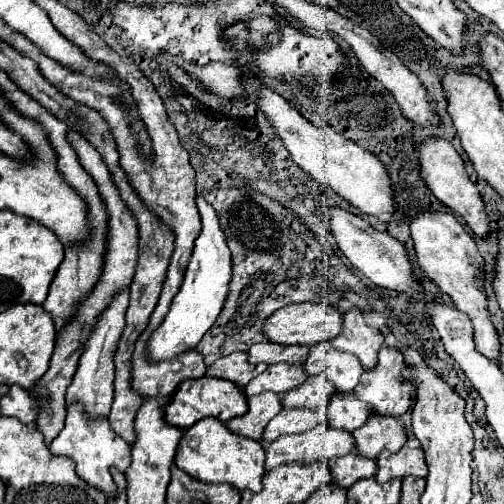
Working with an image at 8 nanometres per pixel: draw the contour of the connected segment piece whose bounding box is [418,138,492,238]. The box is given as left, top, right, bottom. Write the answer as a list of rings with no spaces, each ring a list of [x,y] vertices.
[[[428,138],[422,142],[422,146],[418,146],[418,158],[420,158],[420,174],[424,178],[424,182],[428,184],[428,188],[432,190],[432,194],[446,204],[452,212],[460,214],[466,224],[470,226],[472,234],[480,236],[480,238],[488,238],[490,236],[490,216],[486,212],[484,200],[478,192],[478,188],[470,182],[468,172],[464,168],[464,162],[460,158],[460,154],[452,148],[452,144],[444,138]]]

